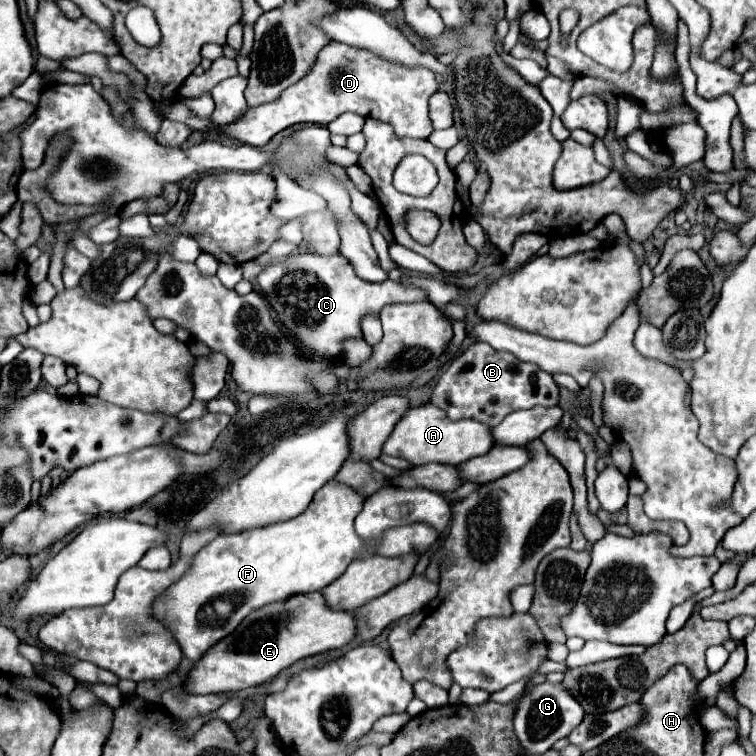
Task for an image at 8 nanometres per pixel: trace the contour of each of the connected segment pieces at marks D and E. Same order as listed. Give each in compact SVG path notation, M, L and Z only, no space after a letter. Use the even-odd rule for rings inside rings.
M330 42L318 54L318 60L308 76L286 88L278 100L250 108L240 120L220 130L230 138L260 148L268 144L274 134L294 124L312 122L326 126L340 114L354 112L364 118L376 116L378 120L392 124L398 138L428 138L432 134L428 100L436 90L438 80L432 70L408 68L342 42Z
M322 592L296 594L280 602L266 604L248 614L236 632L220 640L188 674L186 690L190 694L220 694L244 690L250 686L220 684L266 684L296 660L350 644L356 636L354 612L330 610Z

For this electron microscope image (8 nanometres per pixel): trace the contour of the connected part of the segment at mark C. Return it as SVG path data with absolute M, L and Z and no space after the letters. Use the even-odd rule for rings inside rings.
M298 254L288 262L282 262L278 266L272 266L264 270L258 278L260 290L266 294L268 302L278 314L278 320L286 328L286 332L300 340L302 356L304 358L316 358L316 360L342 360L342 342L346 338L362 338L360 332L360 320L366 314L378 314L386 304L400 302L400 290L404 290L404 302L422 302L426 300L426 292L414 286L404 286L394 280L386 280L382 284L372 284L366 280L360 280L354 272L354 266L344 260L342 254L334 256L318 256L318 254Z

